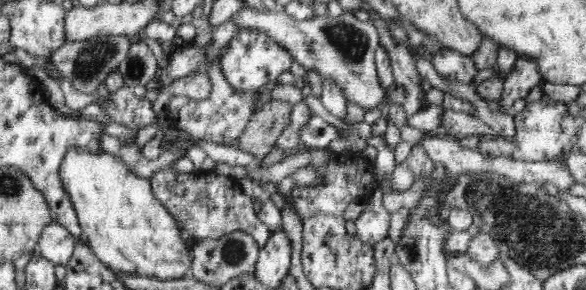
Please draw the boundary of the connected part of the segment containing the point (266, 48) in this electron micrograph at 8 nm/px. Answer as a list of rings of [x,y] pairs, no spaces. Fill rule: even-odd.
[[[241,28],[238,34],[220,50],[218,59],[220,69],[230,87],[243,93],[254,93],[261,87],[276,82],[276,78],[282,72],[290,70],[293,62],[291,54],[285,48],[256,28]]]

